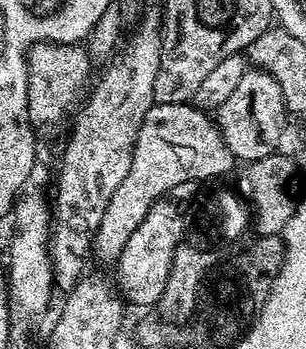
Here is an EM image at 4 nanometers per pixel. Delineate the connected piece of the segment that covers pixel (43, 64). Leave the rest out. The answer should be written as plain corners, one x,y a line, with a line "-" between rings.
43,41
26,52
26,72
28,73
28,117
39,136
56,134
66,114
75,110
74,102
81,100
82,86
89,84
92,56
85,46
72,43
52,43

